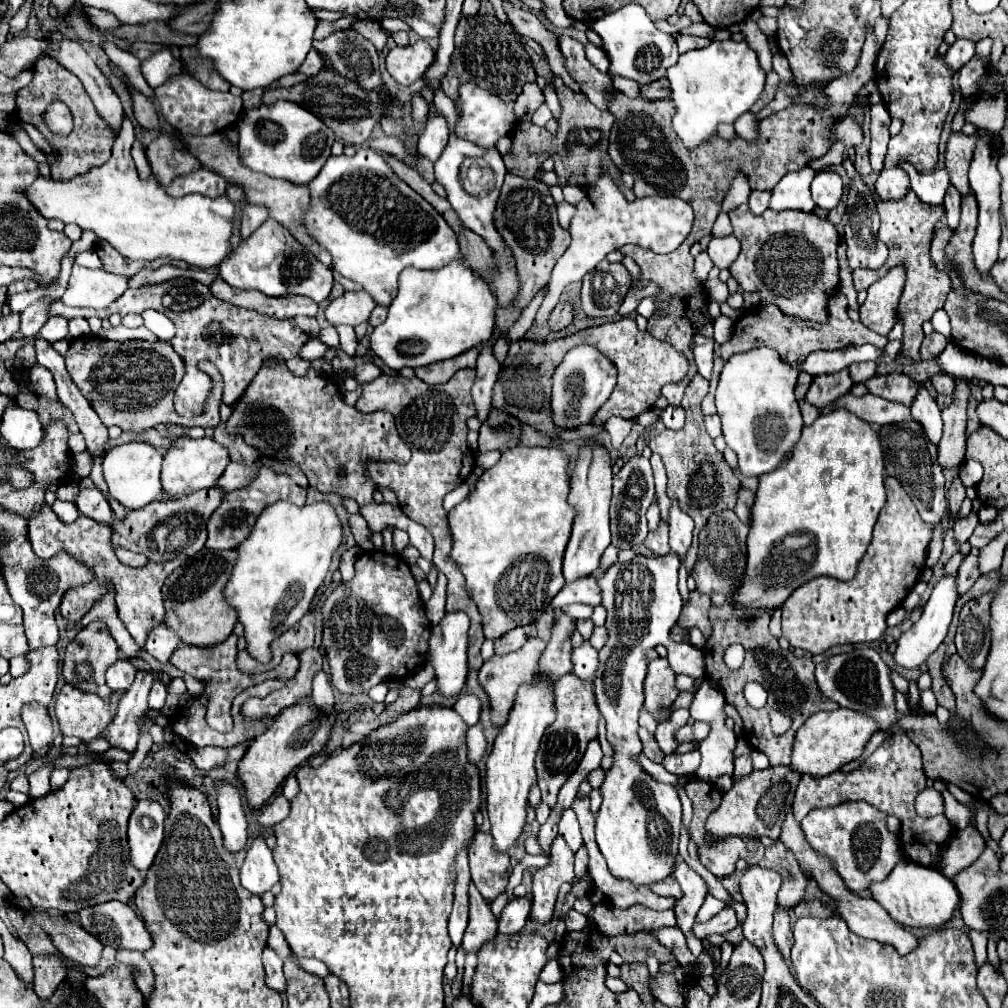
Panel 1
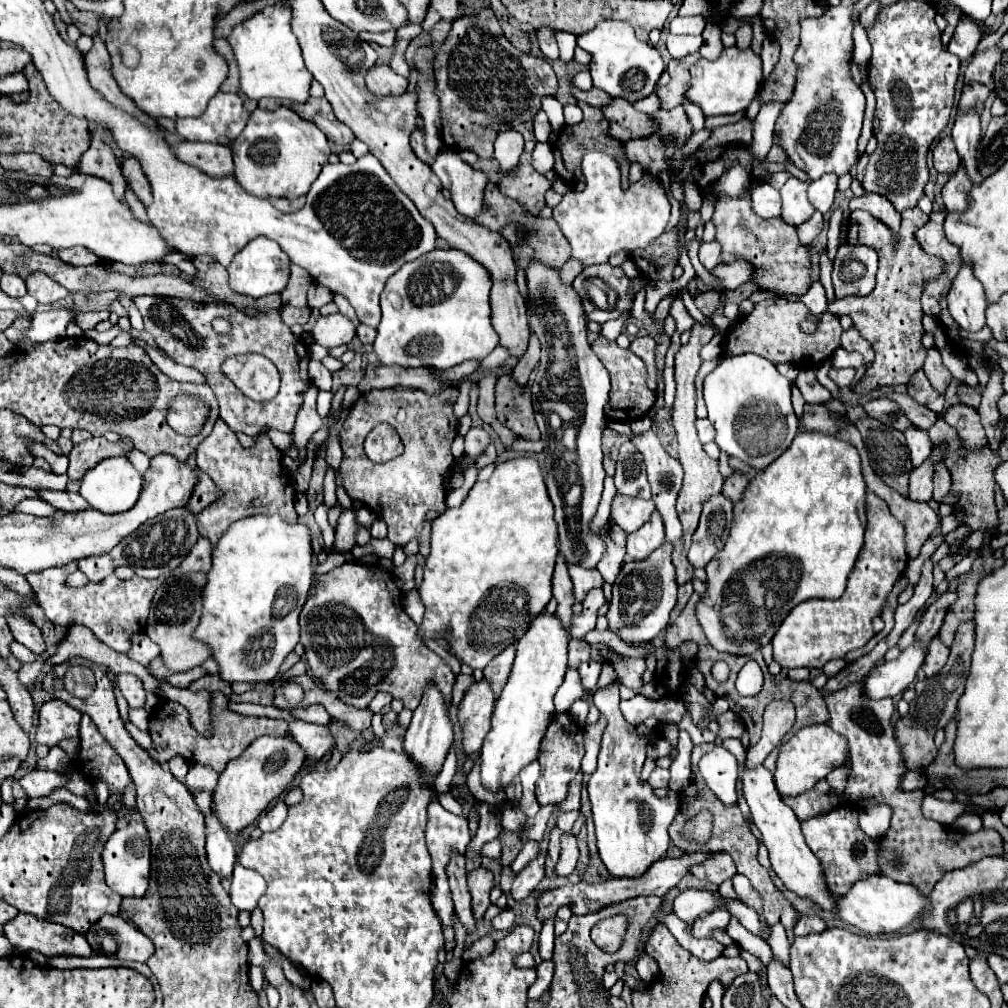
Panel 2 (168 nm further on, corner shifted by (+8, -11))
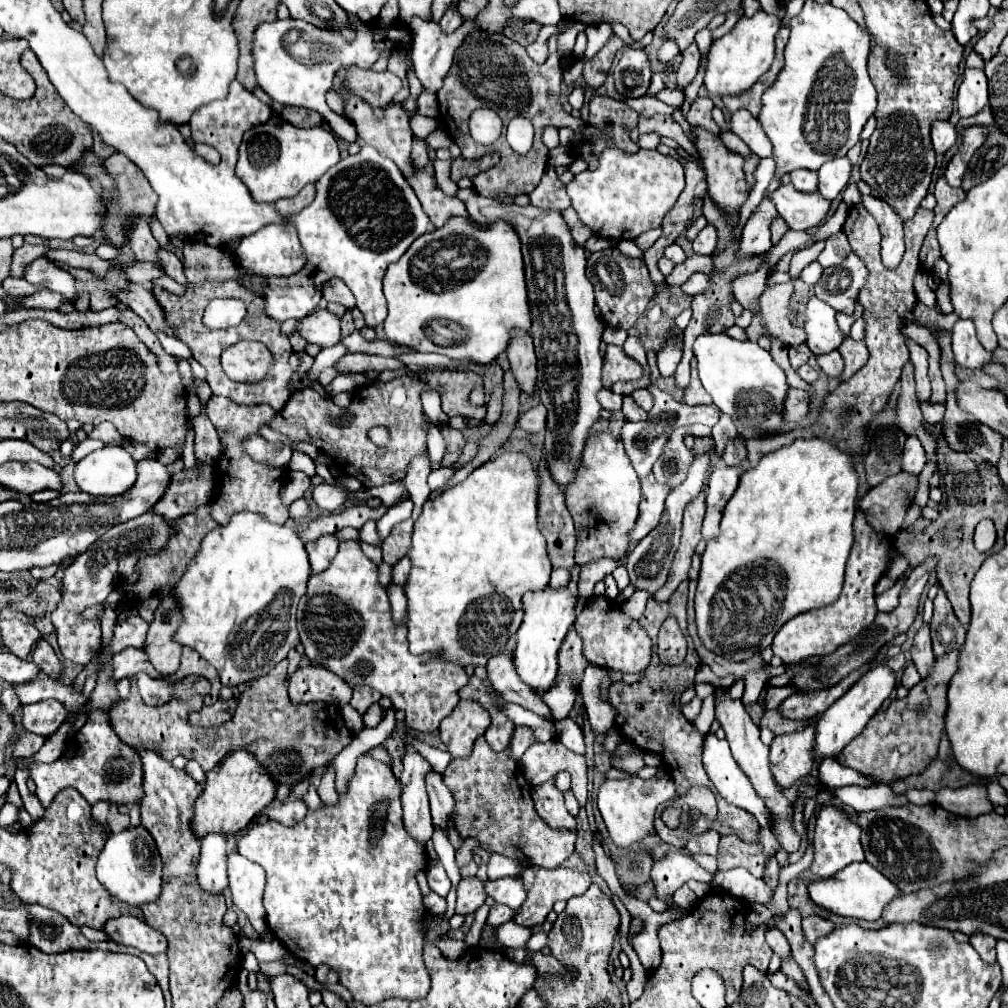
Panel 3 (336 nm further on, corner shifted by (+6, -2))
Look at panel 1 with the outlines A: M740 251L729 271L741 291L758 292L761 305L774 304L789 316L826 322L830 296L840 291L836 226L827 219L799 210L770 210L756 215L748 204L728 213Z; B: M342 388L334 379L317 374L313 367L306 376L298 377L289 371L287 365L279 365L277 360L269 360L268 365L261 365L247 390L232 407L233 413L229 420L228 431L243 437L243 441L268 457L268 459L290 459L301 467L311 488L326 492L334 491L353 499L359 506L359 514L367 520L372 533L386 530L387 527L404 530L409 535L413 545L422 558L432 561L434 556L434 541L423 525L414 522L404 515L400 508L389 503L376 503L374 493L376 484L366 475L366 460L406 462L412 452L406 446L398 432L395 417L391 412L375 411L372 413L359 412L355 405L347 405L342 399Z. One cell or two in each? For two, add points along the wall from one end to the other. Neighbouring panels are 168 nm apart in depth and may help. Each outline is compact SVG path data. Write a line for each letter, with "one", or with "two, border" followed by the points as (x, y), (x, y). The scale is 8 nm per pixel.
A: one
B: one

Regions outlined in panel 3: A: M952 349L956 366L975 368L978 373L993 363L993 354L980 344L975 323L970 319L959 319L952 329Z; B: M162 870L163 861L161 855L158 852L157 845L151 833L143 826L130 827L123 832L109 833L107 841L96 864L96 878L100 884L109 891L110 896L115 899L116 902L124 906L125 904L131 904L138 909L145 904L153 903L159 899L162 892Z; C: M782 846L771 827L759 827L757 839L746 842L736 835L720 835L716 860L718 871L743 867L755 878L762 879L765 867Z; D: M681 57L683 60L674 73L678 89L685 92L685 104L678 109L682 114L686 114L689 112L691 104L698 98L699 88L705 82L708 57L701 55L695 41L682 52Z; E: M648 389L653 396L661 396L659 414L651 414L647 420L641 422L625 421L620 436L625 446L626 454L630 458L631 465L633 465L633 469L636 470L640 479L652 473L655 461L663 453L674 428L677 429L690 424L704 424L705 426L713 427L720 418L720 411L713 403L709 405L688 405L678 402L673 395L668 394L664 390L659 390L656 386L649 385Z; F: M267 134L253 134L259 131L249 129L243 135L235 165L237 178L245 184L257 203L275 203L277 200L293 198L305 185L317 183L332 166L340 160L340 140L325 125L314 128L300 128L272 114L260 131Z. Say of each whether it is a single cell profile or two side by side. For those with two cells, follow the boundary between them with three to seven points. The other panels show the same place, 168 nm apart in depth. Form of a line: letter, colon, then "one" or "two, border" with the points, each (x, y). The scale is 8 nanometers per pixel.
A: one
B: one
C: one
D: two, border (703, 56), (699, 61), (695, 76), (685, 87), (685, 90)
E: one
F: one

